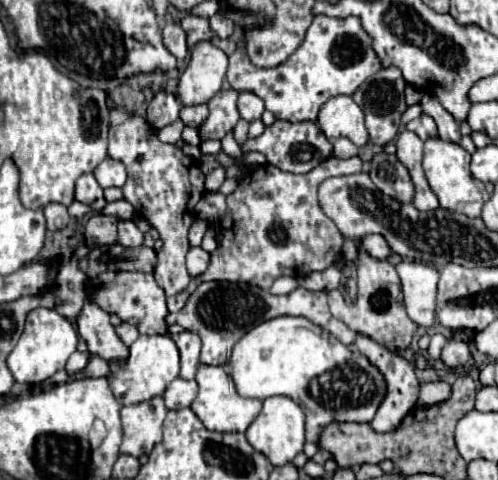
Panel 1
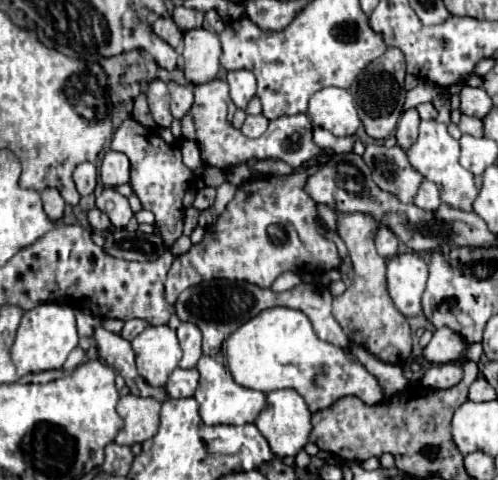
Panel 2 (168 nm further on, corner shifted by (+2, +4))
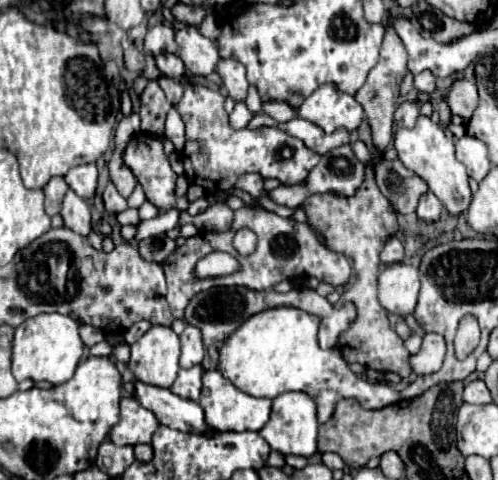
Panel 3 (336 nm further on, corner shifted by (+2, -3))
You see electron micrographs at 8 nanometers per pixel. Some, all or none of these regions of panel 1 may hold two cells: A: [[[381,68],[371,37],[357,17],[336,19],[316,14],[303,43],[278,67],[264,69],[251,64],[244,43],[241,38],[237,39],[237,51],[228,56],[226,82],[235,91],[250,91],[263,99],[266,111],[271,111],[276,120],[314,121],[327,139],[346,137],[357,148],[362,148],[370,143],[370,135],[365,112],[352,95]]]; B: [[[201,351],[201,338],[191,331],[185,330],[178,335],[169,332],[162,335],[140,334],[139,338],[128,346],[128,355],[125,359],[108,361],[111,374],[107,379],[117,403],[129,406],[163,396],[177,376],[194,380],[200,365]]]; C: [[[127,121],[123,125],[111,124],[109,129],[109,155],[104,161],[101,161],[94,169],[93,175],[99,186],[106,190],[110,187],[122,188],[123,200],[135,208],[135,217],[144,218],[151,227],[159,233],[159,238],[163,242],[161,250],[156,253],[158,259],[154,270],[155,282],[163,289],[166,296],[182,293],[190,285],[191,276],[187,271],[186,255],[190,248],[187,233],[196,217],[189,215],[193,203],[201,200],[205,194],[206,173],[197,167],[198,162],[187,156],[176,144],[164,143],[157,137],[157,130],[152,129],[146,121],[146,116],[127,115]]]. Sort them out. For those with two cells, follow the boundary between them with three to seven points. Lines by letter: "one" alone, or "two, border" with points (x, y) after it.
A: two, border (351, 95), (339, 94), (332, 96), (321, 106), (316, 118), (317, 121)
B: two, border (165, 335), (177, 347), (179, 354), (178, 375)
C: two, border (110, 157), (117, 159), (125, 168), (126, 178), (122, 188)

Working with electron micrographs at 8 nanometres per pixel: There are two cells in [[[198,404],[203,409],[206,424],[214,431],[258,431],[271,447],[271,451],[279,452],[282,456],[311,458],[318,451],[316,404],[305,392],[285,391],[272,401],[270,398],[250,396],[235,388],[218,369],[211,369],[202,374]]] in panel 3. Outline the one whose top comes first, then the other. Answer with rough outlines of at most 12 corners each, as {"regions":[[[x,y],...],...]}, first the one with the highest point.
{"regions":[[[218,369],[202,374],[198,404],[219,432],[259,431],[270,398],[241,392]],[[305,392],[272,400],[258,433],[271,451],[318,451],[316,404]]]}

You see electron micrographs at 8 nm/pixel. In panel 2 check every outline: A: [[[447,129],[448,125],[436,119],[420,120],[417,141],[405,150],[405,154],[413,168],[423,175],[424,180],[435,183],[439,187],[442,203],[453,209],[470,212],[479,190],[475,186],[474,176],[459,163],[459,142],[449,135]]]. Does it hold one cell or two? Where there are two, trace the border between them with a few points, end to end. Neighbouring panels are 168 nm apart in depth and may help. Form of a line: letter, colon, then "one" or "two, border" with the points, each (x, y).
A: one

